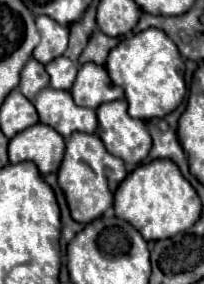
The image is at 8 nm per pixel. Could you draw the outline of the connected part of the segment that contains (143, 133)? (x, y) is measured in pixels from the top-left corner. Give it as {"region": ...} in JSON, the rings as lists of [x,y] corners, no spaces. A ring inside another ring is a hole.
{"region":[[[125,100],[105,102],[97,108],[97,134],[105,148],[119,156],[125,164],[137,166],[151,148],[151,136],[143,120],[135,120],[127,112]]]}

